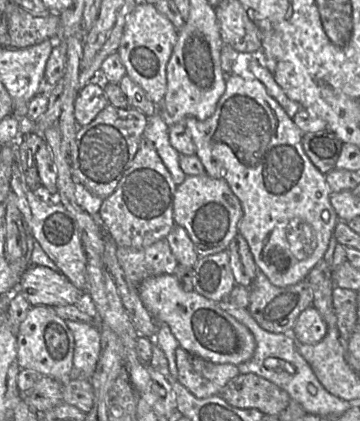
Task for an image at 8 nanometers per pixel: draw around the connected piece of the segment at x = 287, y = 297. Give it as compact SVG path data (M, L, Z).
M258 269L249 290L248 311L261 328L272 333L291 333L300 313L313 301L313 292L307 279L294 285L277 287Z

